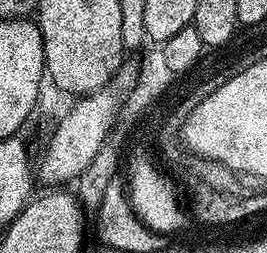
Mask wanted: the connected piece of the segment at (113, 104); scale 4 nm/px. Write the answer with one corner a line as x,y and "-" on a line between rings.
101,89
93,95
77,98
68,110
59,116
60,124
48,141
48,152
42,159
40,173
38,169
39,178
41,175
49,187
64,185
66,181
71,182
78,178
107,141
118,113
118,99
116,101
115,93
108,90

